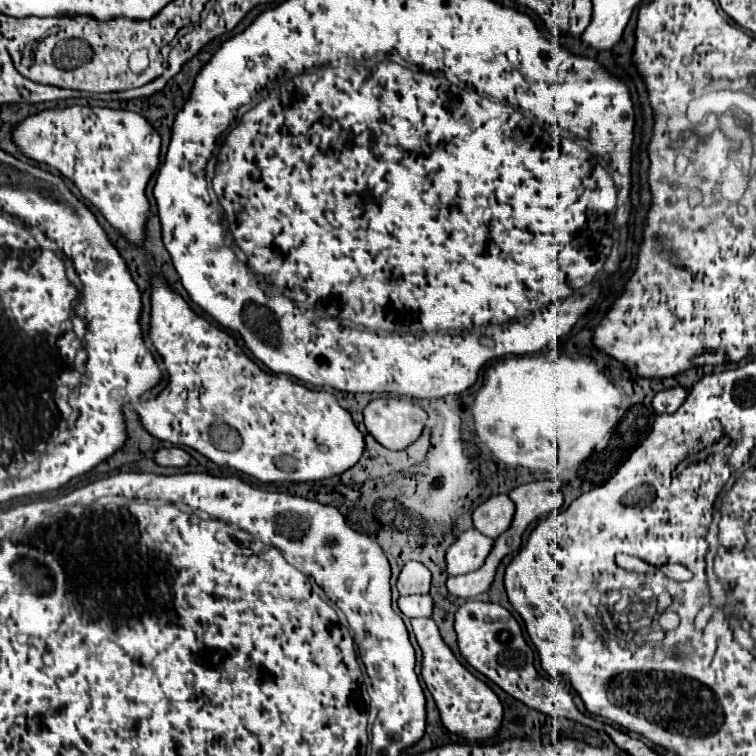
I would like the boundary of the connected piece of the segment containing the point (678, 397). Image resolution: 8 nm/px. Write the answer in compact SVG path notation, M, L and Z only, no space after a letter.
M672 387L656 393L652 405L656 413L674 413L684 403L684 397L688 397L688 391L684 387Z

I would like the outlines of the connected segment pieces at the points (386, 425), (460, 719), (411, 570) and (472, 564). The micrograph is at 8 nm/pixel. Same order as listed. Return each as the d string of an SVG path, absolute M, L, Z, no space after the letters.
M374 399L364 409L368 433L386 449L402 451L424 431L428 415L410 399Z
M412 619L412 629L424 655L422 679L436 701L446 729L462 735L466 741L484 741L494 737L502 723L502 703L498 695L456 659L452 649L440 637L438 625L432 619Z
M408 561L398 577L398 591L400 595L428 593L430 581L432 581L432 573L428 573L428 567L424 567L418 561Z
M476 529L462 533L446 553L448 573L464 575L480 569L484 565L484 559L492 551L492 547L494 547L494 539L482 535Z

